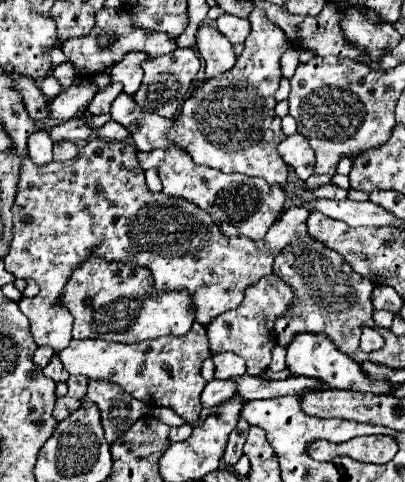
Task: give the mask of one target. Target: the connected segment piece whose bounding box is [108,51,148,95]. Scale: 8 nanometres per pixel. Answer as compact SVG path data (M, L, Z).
M132 51L132 53L124 55L124 59L120 63L114 63L110 67L108 73L110 73L112 81L120 81L124 85L124 93L134 95L138 91L138 87L142 83L142 67L140 67L140 63L144 59L148 59L146 53Z

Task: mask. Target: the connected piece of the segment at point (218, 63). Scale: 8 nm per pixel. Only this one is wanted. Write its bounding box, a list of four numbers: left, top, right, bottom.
[196,25,236,77]

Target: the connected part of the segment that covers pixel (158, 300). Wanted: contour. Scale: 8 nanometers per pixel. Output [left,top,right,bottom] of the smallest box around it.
[62,259,194,343]

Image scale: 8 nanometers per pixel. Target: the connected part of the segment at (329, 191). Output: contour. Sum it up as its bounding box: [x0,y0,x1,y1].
[314,185,348,199]

